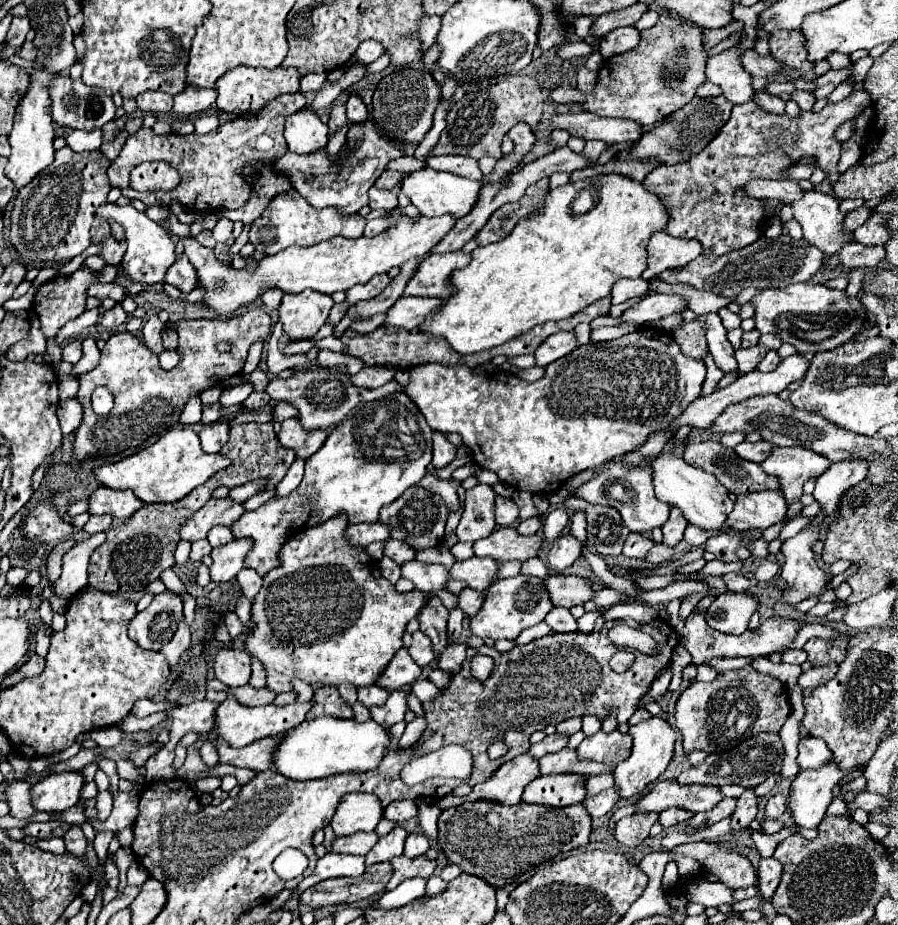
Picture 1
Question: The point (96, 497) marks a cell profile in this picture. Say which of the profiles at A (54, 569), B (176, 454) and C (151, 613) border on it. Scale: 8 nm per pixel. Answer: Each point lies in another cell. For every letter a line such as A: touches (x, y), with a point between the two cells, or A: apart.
A: apart
B: touches (125, 489)
C: apart

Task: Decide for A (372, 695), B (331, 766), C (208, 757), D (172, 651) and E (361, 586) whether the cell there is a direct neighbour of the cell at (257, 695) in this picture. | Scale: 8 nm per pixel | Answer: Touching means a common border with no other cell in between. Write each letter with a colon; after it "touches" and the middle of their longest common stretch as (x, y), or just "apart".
A: apart
B: apart
C: apart
D: apart
E: touches (270, 689)

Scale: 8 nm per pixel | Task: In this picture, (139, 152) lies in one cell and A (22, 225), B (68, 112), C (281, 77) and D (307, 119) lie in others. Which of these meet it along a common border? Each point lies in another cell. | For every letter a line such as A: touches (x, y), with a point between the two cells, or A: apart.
A: touches (107, 174)
B: apart
C: touches (266, 104)
D: touches (283, 127)

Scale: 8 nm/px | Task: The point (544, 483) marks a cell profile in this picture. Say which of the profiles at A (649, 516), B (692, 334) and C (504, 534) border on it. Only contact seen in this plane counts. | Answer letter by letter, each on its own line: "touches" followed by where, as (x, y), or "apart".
A: touches (605, 462)
B: touches (682, 351)
C: apart

